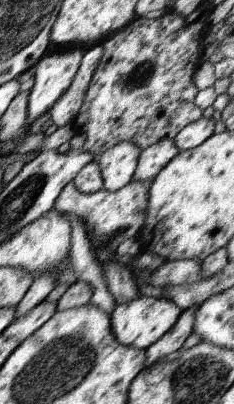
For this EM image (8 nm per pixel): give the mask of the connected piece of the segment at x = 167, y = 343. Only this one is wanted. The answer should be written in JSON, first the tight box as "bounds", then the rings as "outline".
{"bounds":[144,304,200,368],"outline":[[[195,304],[183,311],[180,315],[177,324],[164,334],[156,343],[152,344],[146,352],[146,360],[144,360],[144,368],[150,366],[158,360],[177,352],[182,349],[188,337],[192,335],[194,327],[194,314],[200,304]]]}

